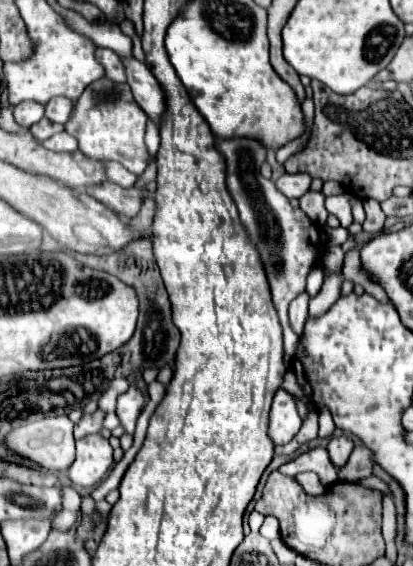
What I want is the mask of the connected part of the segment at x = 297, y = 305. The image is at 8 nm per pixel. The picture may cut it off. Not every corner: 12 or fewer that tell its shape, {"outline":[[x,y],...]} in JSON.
{"outline":[[304,291],[290,303],[290,325],[296,335],[308,317],[310,297]]}

